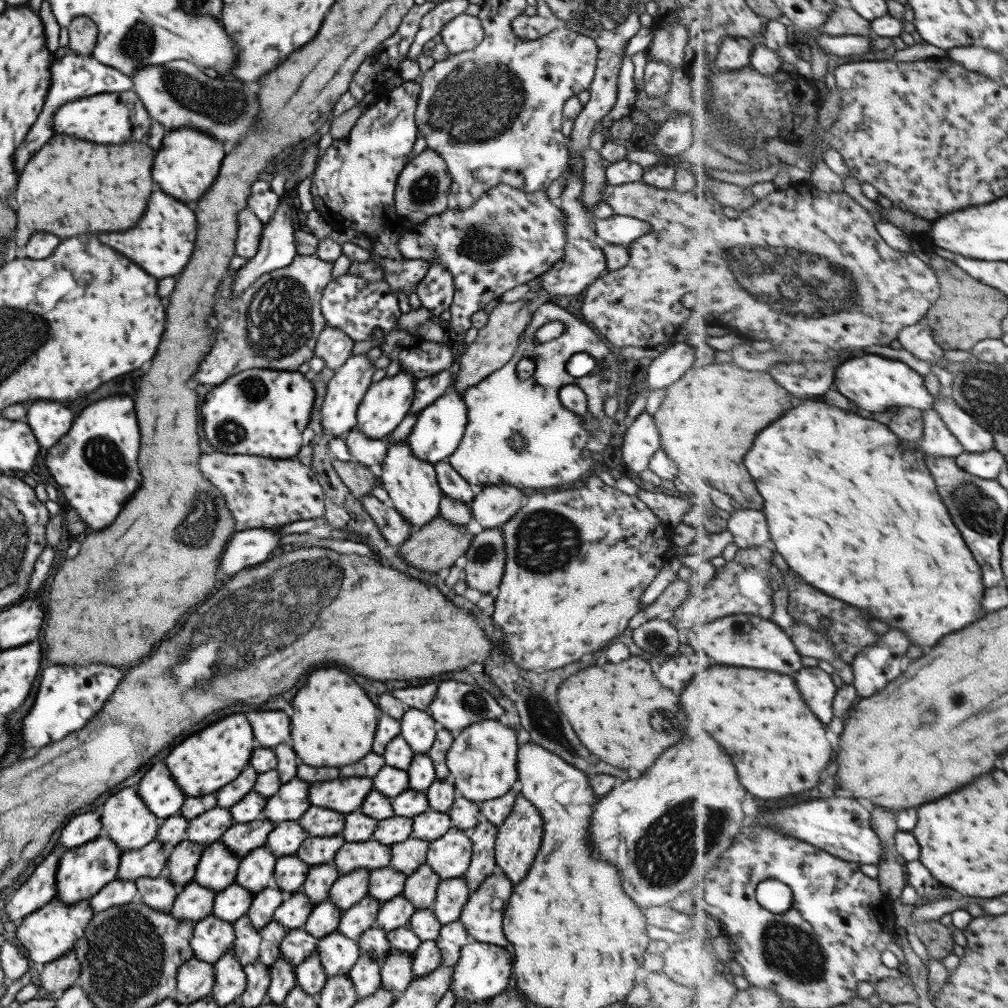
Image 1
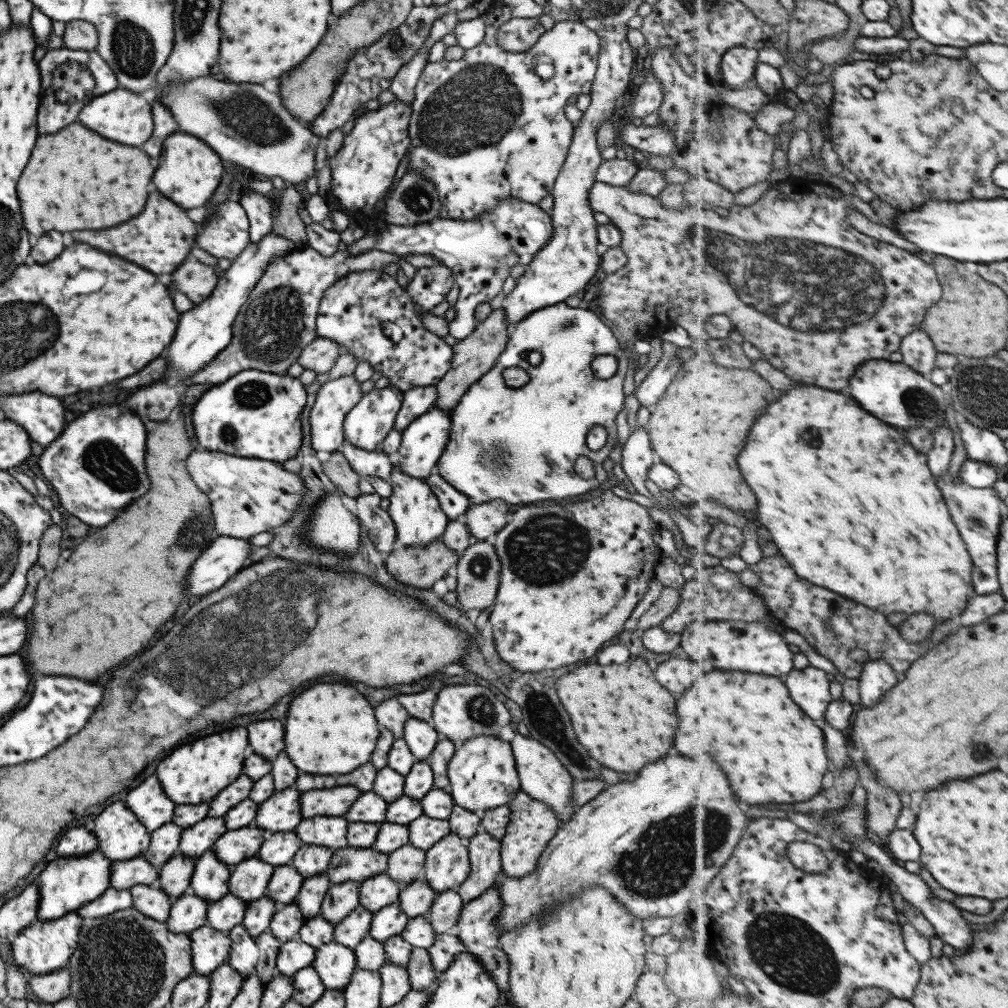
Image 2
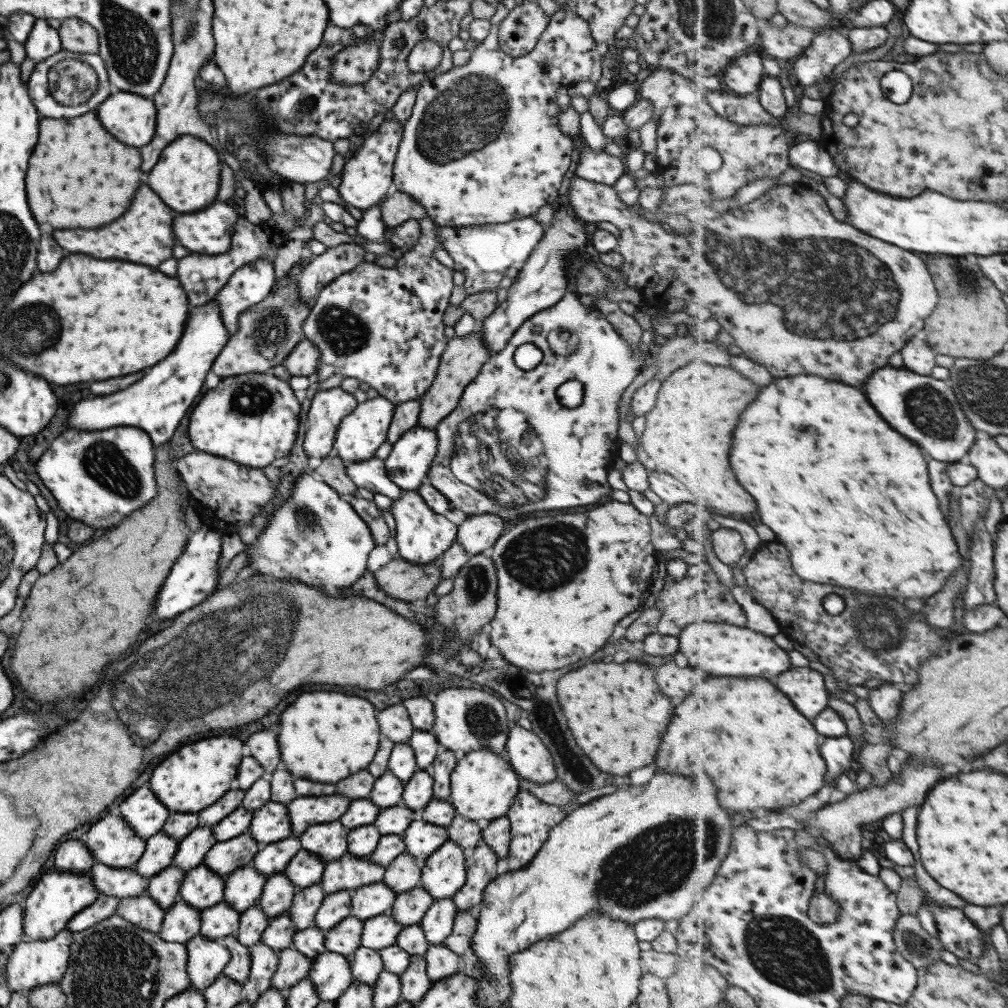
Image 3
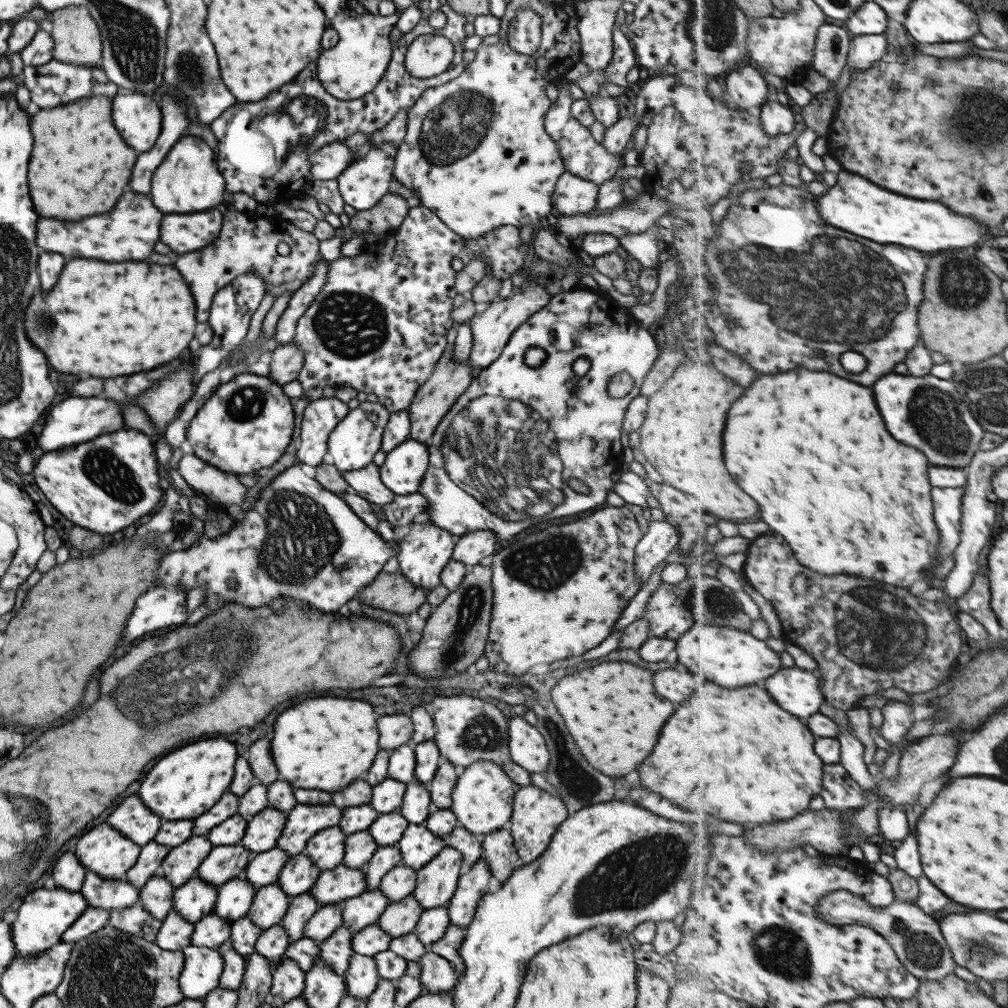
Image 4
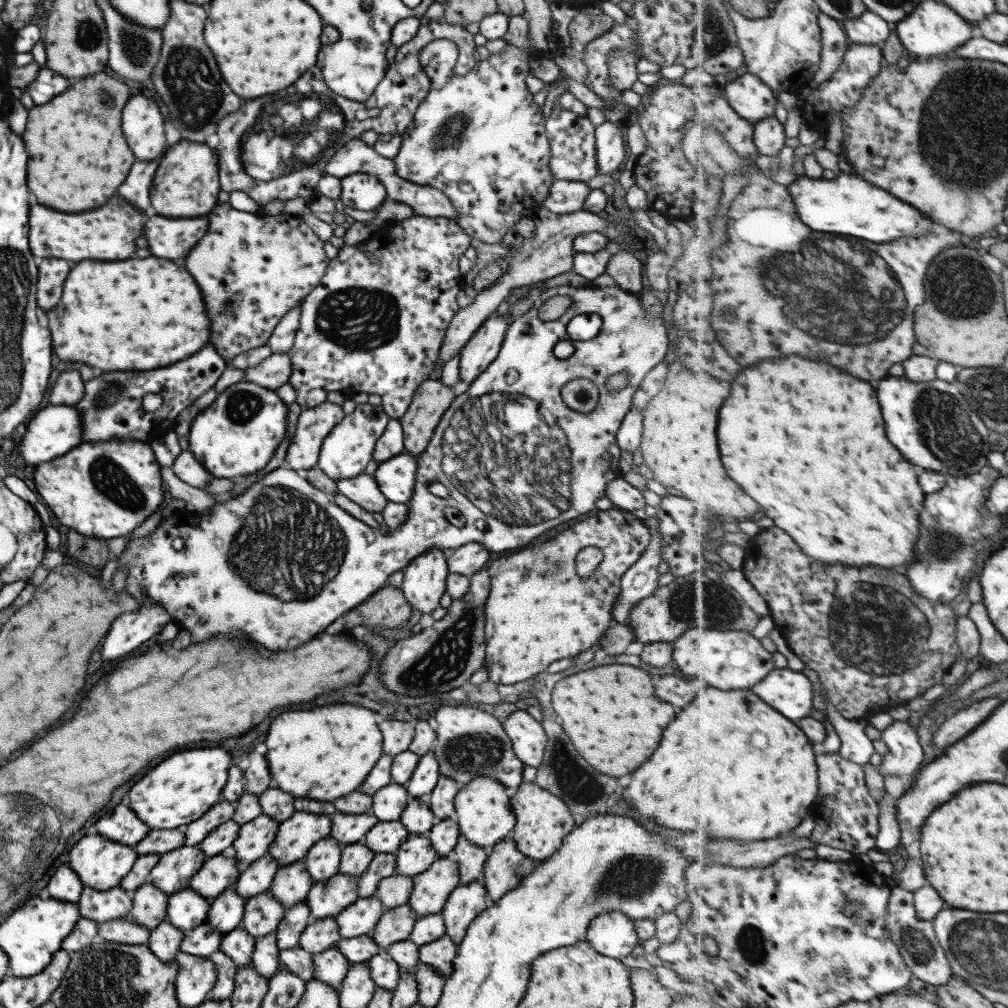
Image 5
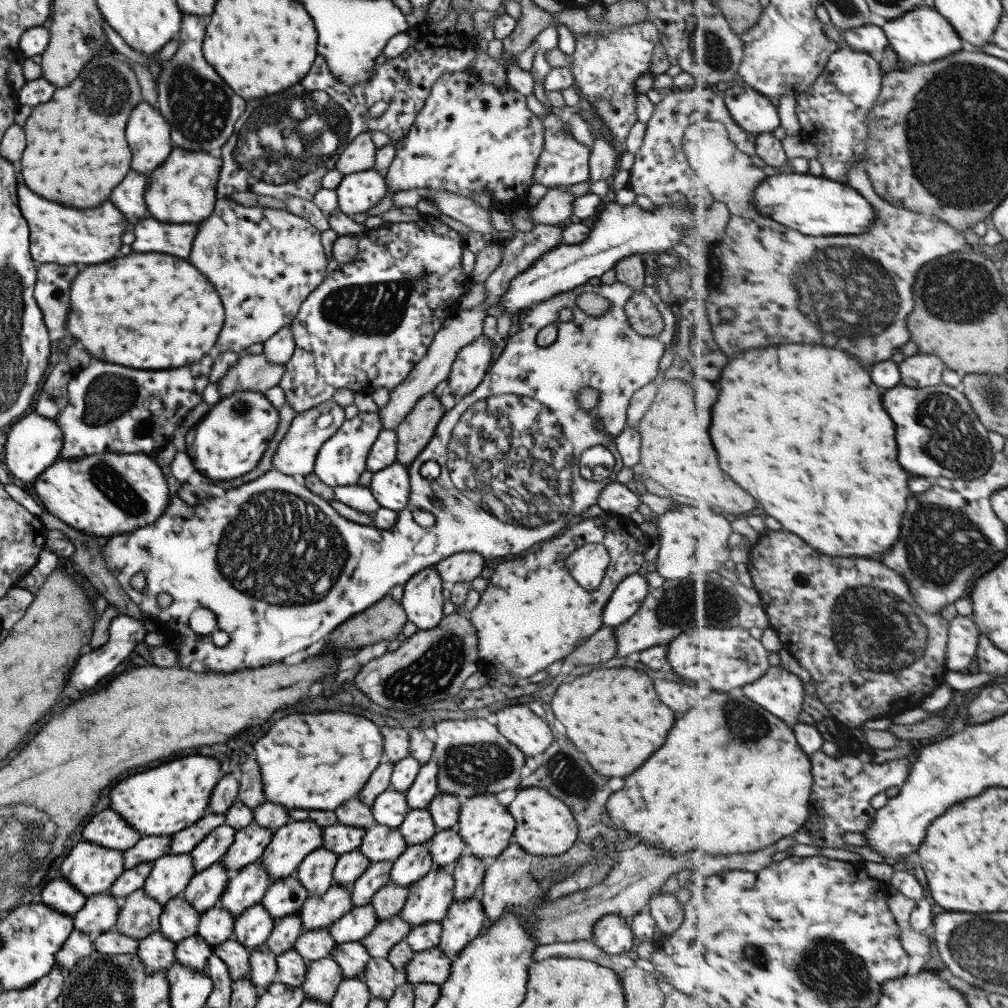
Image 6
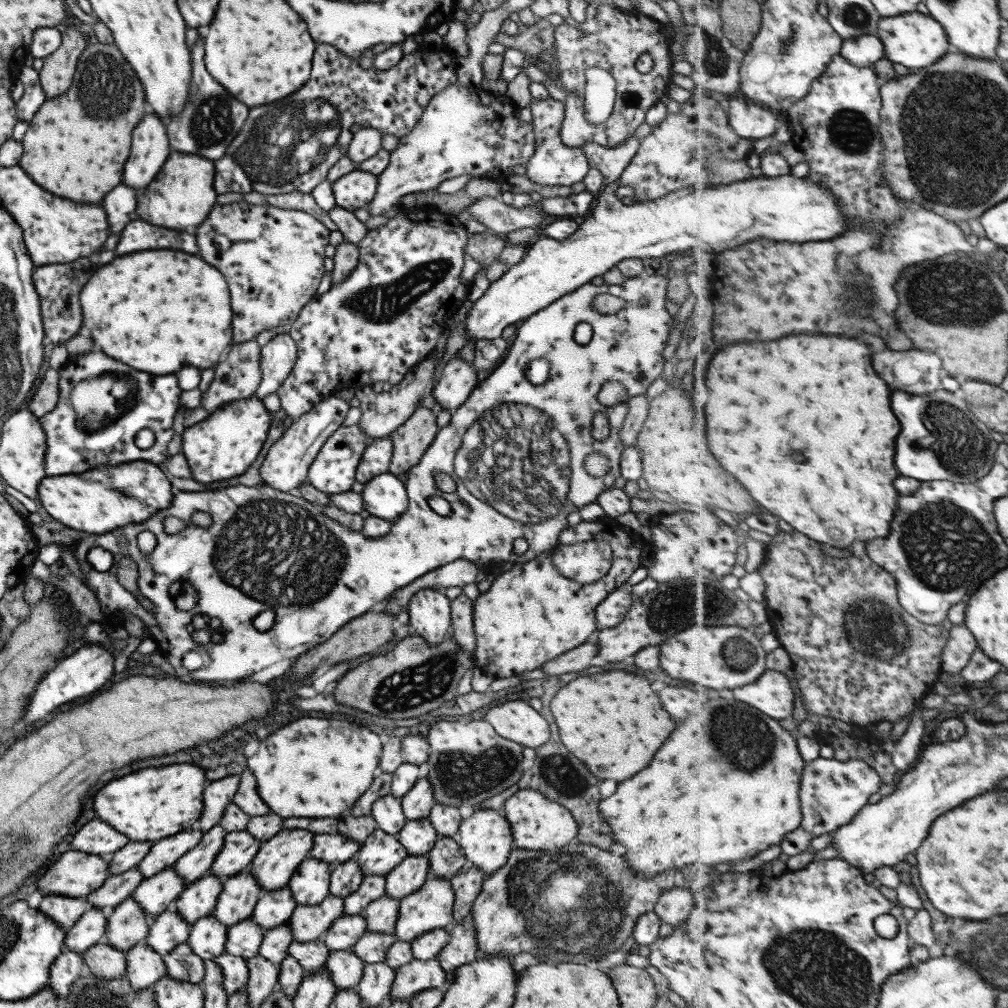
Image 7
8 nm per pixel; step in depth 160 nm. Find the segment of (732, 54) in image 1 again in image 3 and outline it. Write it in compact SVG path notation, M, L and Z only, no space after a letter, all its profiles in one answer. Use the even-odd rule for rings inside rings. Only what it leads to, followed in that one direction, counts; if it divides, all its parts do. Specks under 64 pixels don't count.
M750 52L730 62L721 80L733 94L753 95L759 92L765 74L764 55Z

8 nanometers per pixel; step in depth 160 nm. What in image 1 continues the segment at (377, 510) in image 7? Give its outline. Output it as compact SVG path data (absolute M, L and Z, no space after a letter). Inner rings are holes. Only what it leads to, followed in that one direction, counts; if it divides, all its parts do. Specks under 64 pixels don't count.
M449 388L417 413L416 421L406 438L407 446L409 446L409 449L417 458L430 462L432 465L443 461L457 449L463 437L467 422L466 412L467 409L462 395Z

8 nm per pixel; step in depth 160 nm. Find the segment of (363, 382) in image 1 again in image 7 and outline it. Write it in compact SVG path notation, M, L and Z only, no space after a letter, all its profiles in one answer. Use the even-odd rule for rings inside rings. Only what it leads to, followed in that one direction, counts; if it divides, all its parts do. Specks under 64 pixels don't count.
M329 396L318 402L311 410L298 416L283 431L283 435L268 449L265 460L259 468L261 480L271 488L287 492L298 487L307 480L306 474L309 465L314 461L321 446L331 437L343 422L345 413L350 406L340 398Z

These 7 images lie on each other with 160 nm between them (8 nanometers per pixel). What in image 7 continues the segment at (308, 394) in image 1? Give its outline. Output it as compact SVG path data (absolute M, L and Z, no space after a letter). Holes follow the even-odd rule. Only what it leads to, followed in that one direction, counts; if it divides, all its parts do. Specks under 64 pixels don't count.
M253 396L221 405L195 426L185 427L180 436L183 438L180 452L187 458L191 476L201 484L209 484L243 474L257 458L270 422L270 412Z

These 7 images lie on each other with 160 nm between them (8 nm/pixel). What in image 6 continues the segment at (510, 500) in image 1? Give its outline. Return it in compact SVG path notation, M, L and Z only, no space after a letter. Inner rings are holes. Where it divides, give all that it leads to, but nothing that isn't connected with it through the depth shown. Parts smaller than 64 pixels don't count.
M476 552L455 553L442 561L436 562L433 567L438 570L441 581L444 584L457 584L459 582L470 583L479 577L483 568L484 558Z

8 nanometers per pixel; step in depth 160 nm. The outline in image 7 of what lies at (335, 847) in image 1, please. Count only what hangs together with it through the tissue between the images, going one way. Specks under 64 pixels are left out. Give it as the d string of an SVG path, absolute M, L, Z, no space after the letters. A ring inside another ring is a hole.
M287 886L264 891L258 897L249 919L265 932L286 924L296 905Z

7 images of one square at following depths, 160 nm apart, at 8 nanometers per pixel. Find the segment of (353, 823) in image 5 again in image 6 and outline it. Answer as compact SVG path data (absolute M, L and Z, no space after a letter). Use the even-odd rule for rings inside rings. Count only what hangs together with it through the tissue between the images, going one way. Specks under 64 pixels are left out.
M338 823L327 826L322 828L323 845L321 847L341 856L345 852L358 850L365 832L366 830L357 826L343 826Z

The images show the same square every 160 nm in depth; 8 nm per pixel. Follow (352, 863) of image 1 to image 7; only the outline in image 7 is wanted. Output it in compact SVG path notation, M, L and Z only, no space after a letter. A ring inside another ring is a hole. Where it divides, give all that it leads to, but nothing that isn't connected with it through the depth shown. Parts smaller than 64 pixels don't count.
M329 895L314 905L296 905L286 925L293 941L309 942L321 938L329 926L343 915L342 898Z

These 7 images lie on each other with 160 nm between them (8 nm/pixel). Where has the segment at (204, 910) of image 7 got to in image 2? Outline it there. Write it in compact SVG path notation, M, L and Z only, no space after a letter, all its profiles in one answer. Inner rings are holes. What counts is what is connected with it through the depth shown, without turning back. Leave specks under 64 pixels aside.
M254 825L239 830L226 830L215 840L212 851L215 858L231 868L239 862L256 857L267 833Z

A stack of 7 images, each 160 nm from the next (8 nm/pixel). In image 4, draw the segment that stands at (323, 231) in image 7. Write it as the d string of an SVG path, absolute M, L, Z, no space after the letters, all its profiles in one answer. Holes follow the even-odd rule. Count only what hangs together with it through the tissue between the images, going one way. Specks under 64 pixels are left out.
M223 211L222 212L222 225L218 237L207 246L197 250L197 252L189 252L189 254L179 254L175 260L175 270L183 276L183 280L187 282L191 296L195 300L195 320L197 322L207 322L209 310L211 308L211 299L216 290L223 288L238 277L240 274L257 273L263 280L265 293L270 292L274 298L285 294L285 292L294 292L298 286L301 286L311 273L313 272L316 262L322 258L319 254L318 240L313 236L312 232L305 232L299 230L285 219L273 217L266 222L262 217L255 217L252 213L245 213L241 211ZM279 242L285 242L290 248L289 254L282 256L275 251L275 247Z

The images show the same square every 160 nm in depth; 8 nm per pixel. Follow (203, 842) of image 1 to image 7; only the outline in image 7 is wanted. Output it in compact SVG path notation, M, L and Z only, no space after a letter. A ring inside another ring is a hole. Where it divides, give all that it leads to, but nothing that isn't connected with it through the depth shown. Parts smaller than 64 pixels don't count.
M172 866L144 878L132 892L130 898L139 903L150 920L173 905L173 901L184 889L184 880Z

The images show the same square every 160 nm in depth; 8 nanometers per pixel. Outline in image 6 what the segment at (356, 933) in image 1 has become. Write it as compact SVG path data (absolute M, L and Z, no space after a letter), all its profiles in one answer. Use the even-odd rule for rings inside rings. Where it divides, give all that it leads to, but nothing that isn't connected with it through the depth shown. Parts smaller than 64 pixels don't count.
M330 956L318 958L307 962L306 975L300 987L308 999L328 1003L341 979L341 969Z

